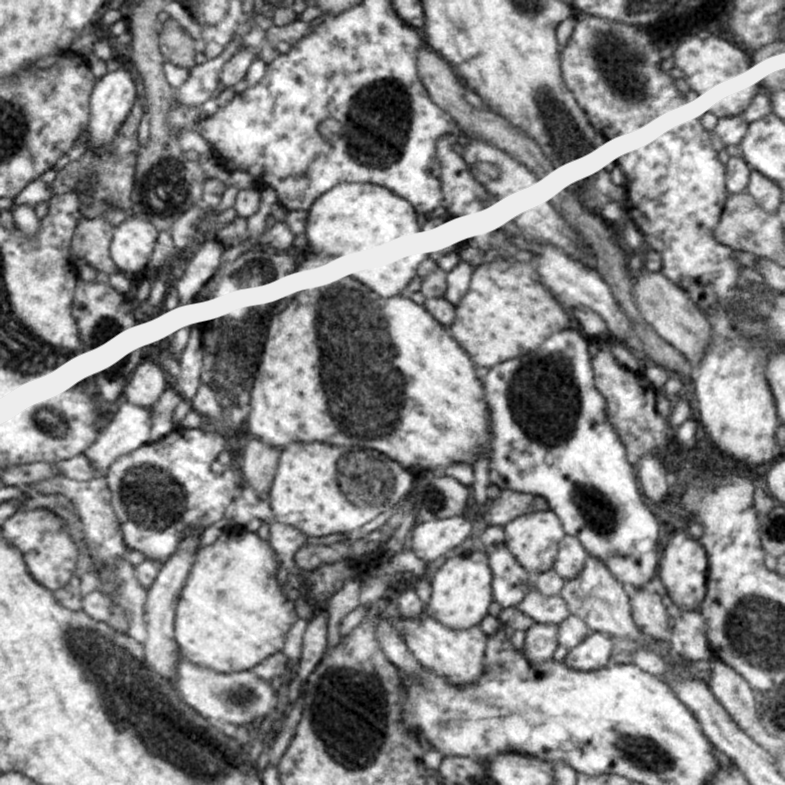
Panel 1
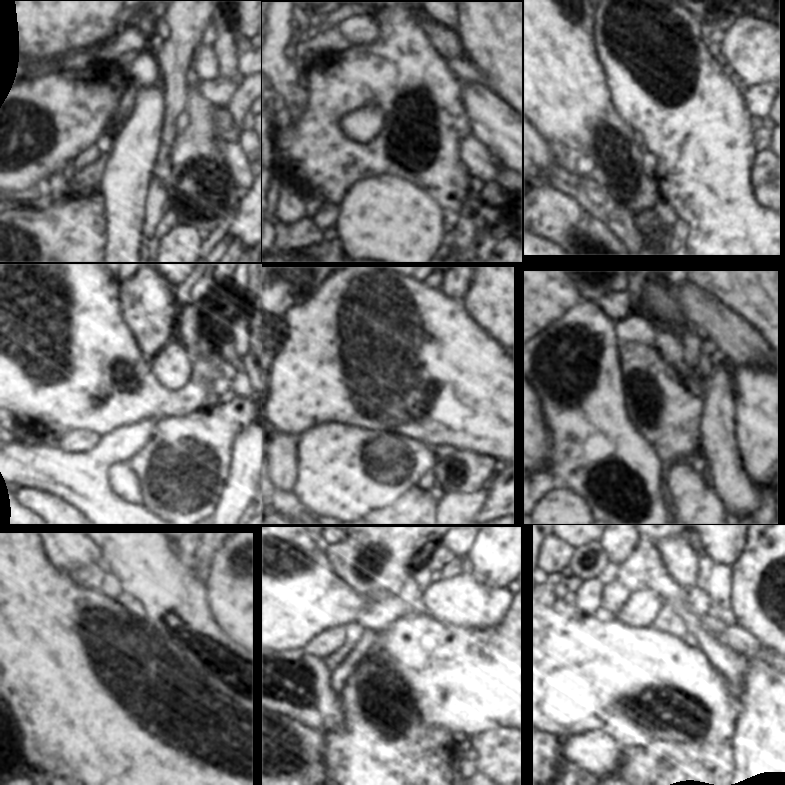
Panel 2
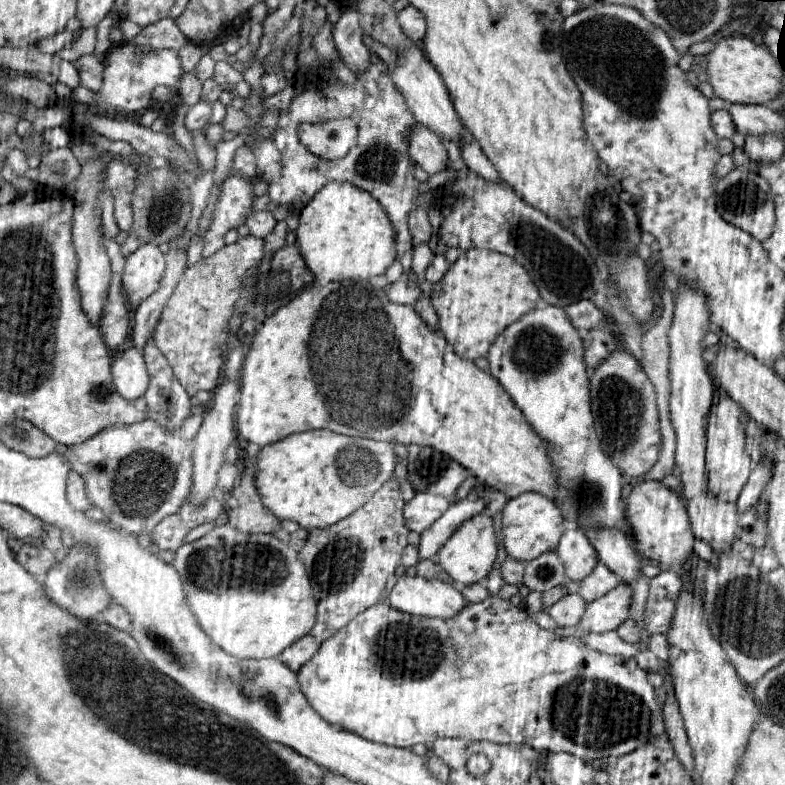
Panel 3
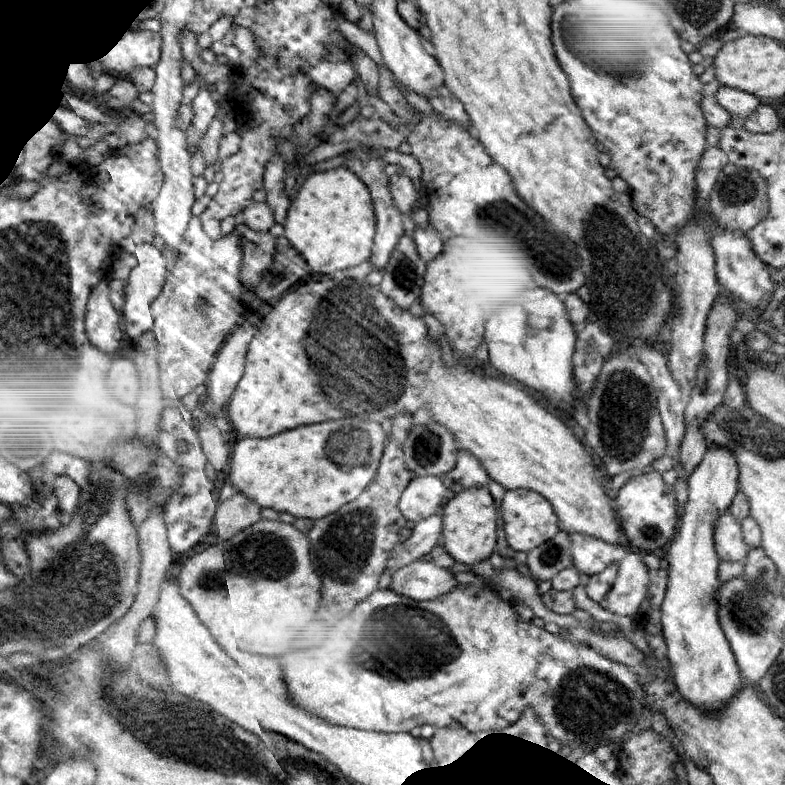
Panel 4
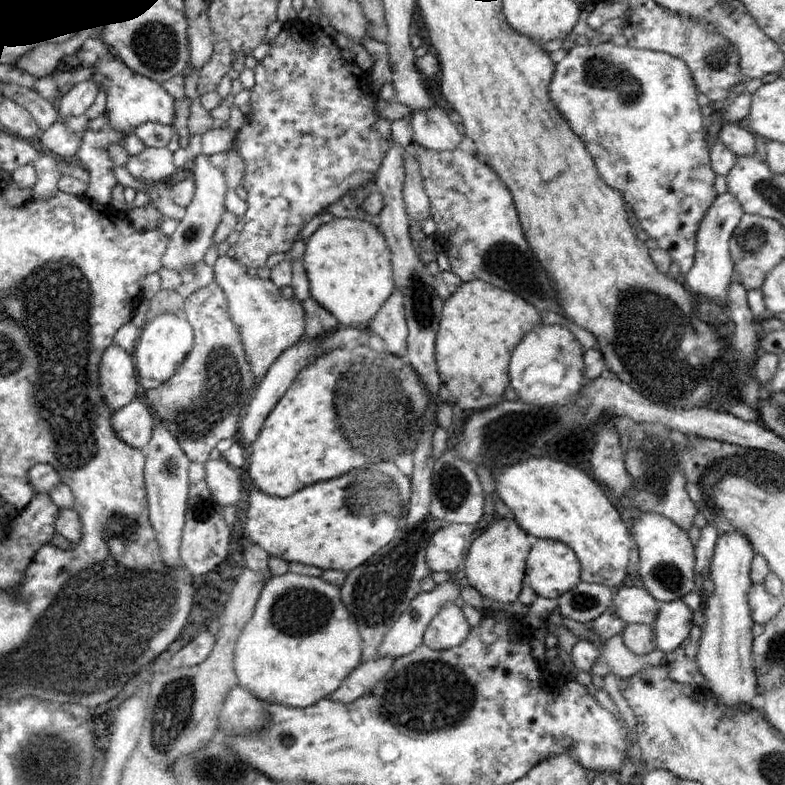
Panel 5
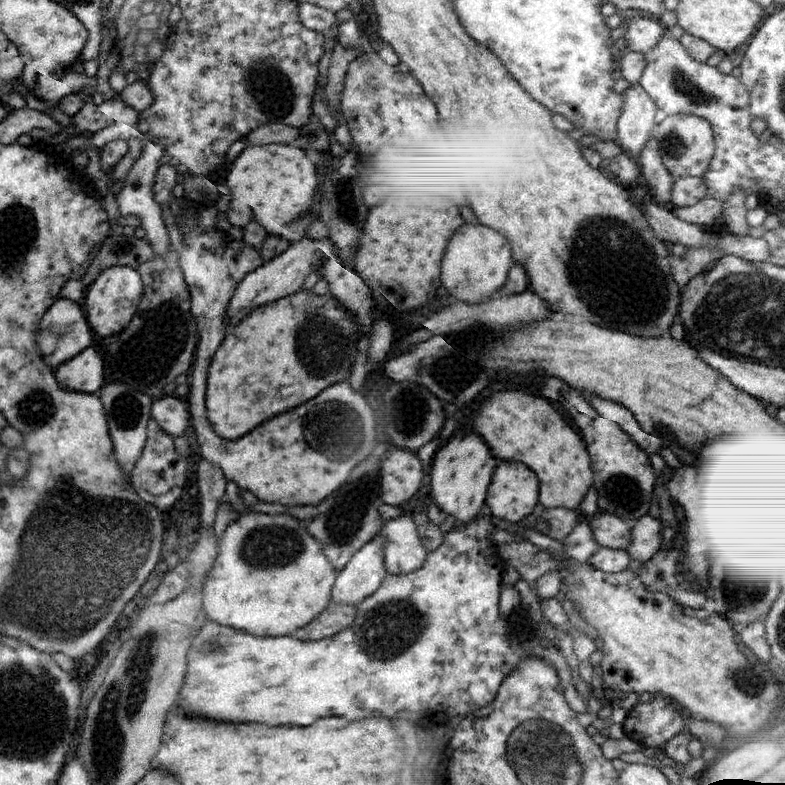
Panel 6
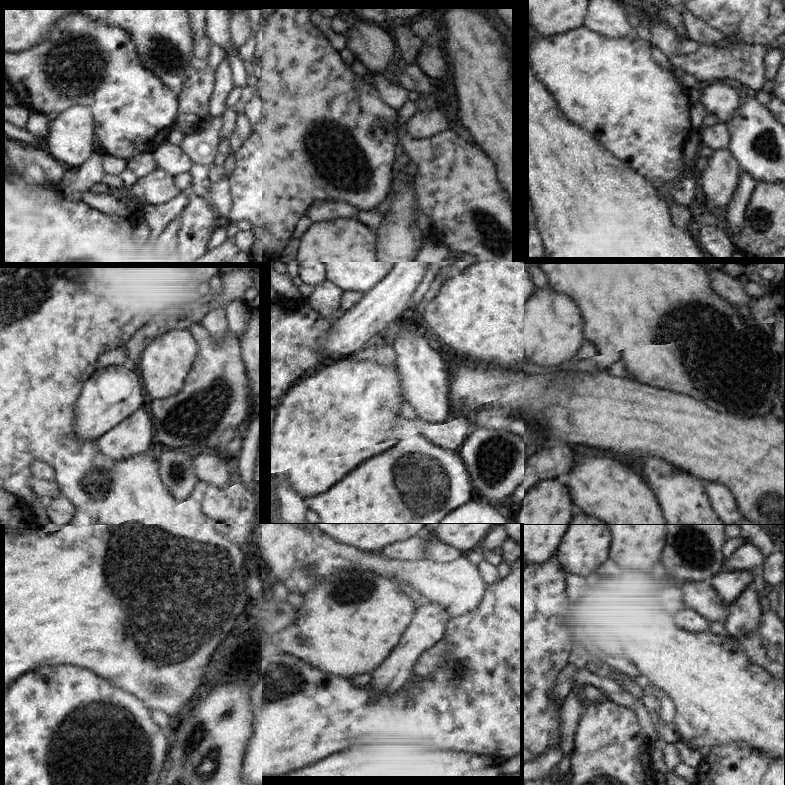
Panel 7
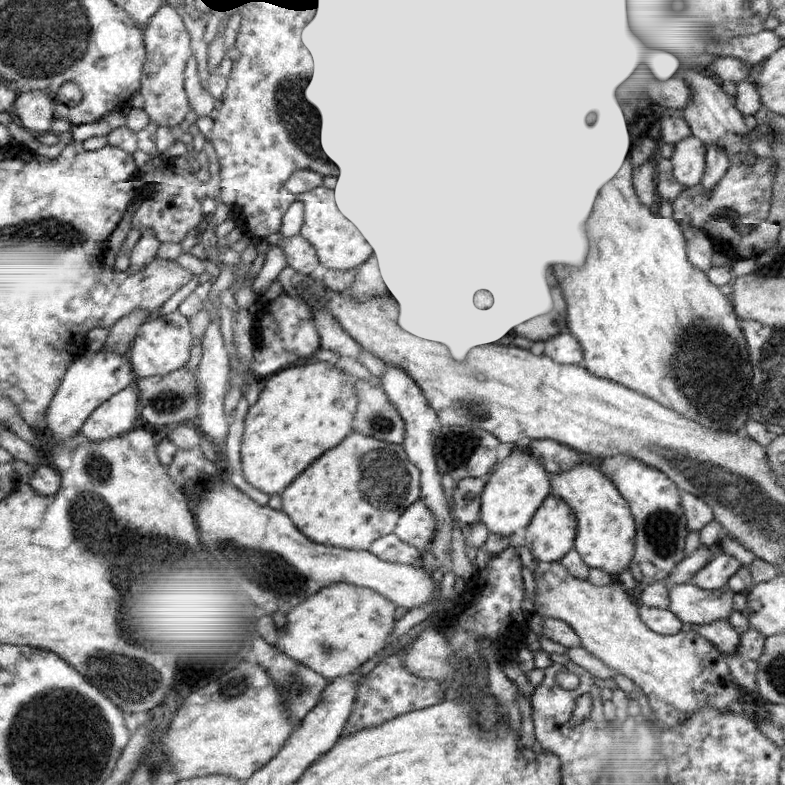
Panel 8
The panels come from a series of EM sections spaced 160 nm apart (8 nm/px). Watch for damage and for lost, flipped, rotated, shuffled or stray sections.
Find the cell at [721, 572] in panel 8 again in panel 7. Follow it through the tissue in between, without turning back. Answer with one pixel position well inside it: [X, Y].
[729, 585]

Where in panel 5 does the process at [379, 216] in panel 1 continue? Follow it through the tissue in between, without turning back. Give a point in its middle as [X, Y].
[349, 268]

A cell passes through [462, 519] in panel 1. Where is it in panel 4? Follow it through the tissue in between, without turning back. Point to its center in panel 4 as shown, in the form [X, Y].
[423, 497]

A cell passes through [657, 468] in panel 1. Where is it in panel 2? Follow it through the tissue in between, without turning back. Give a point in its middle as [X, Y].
[702, 518]

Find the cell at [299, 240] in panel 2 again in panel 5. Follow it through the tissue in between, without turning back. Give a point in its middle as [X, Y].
[200, 406]

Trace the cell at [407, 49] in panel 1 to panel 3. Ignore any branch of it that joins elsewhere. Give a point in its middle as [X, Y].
[379, 164]

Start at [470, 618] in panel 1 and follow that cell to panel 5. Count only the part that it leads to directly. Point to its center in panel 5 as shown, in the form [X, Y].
[496, 564]

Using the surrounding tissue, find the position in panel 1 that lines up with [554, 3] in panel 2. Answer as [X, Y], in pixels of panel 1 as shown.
[521, 17]

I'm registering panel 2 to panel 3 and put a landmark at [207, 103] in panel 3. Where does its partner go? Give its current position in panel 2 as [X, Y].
[243, 91]

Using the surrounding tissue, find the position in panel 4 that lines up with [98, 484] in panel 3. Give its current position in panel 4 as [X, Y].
[101, 493]

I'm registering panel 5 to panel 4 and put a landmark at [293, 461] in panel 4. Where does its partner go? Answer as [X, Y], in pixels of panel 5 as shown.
[316, 517]

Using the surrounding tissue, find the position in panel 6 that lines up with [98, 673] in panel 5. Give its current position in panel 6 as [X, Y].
[64, 619]

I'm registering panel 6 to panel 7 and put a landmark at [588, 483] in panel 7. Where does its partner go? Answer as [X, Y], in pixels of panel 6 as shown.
[514, 427]

